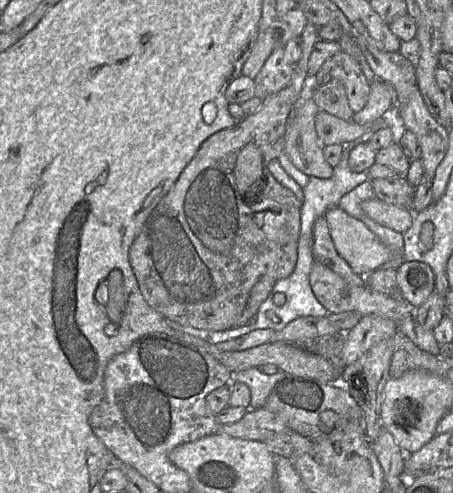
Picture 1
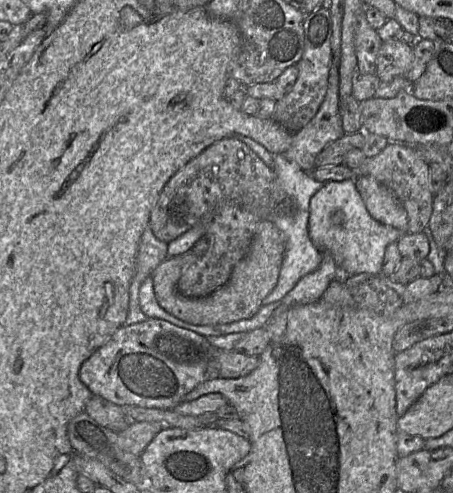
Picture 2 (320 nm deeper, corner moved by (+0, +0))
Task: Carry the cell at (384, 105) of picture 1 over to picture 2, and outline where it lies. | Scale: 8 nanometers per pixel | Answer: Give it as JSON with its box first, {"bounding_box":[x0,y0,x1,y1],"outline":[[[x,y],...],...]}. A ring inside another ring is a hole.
{"bounding_box":[375,40,413,84],"outline":[[[399,40],[383,41],[377,53],[375,74],[381,84],[405,76],[413,60],[413,46]]]}

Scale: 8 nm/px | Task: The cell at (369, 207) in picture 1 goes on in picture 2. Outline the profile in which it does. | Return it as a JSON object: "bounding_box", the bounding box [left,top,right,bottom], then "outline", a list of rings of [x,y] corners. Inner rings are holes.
{"bounding_box":[354,175,407,234],"outline":[[[359,175],[354,179],[355,186],[372,218],[398,229],[403,234],[407,233],[407,213],[391,190],[372,176]]]}

